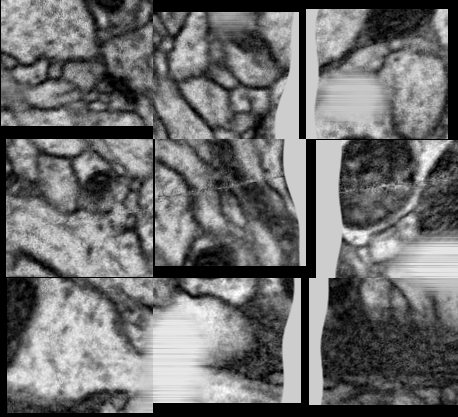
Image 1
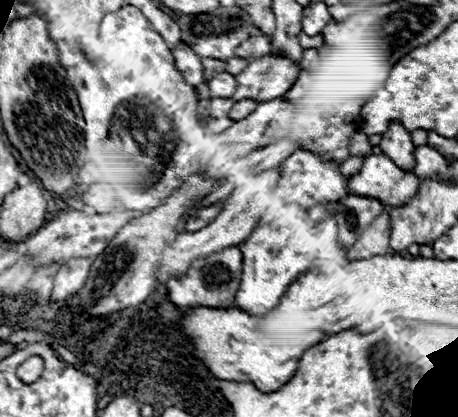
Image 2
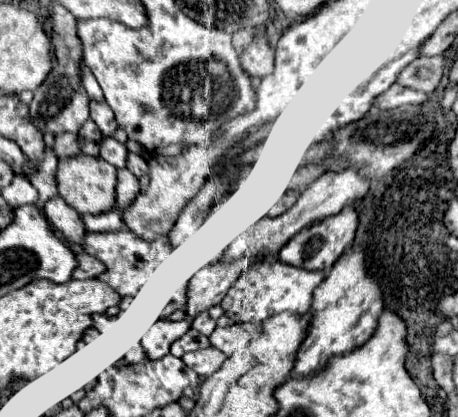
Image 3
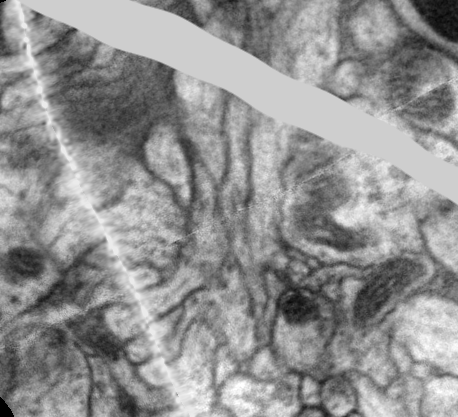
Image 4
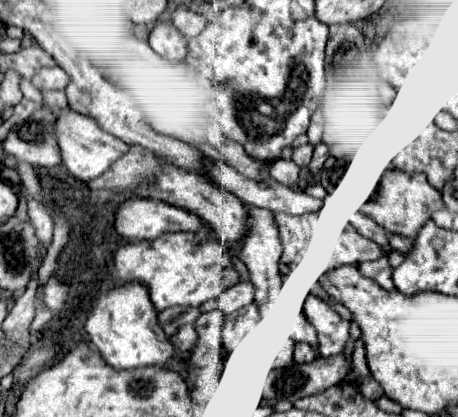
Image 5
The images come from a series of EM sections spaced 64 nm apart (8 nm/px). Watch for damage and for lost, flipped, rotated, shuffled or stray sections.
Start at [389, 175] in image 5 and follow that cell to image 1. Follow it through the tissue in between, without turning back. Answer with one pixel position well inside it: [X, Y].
[212, 103]

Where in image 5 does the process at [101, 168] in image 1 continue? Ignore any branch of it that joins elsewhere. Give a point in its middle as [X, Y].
[303, 353]

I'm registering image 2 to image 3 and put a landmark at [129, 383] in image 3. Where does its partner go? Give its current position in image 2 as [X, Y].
[441, 184]

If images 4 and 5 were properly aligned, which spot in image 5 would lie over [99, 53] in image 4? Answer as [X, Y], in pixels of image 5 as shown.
[21, 229]

